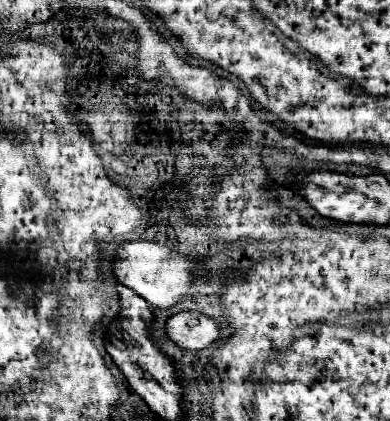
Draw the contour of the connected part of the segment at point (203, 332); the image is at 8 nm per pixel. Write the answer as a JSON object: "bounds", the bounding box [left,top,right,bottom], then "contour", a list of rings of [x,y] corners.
{"bounds":[167,311,221,349],"contour":[[[181,311],[167,319],[167,335],[185,349],[205,349],[221,339],[221,327],[197,311]]]}

